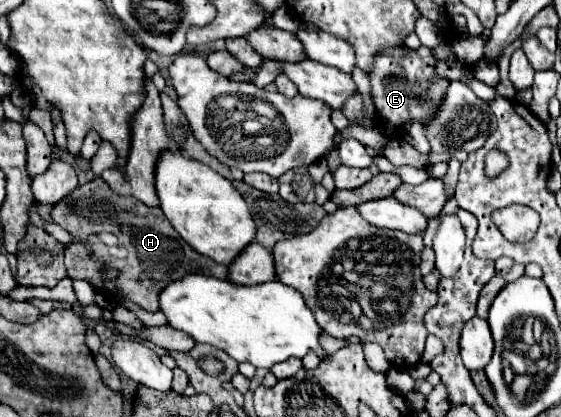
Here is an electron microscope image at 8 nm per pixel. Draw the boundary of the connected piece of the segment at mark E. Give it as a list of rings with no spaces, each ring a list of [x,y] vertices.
[[[386,47],[374,55],[372,69],[366,73],[372,85],[372,101],[376,121],[374,125],[382,127],[388,139],[402,139],[402,133],[412,121],[426,125],[436,109],[444,101],[444,93],[450,85],[446,77],[438,75],[438,59],[428,47]]]

